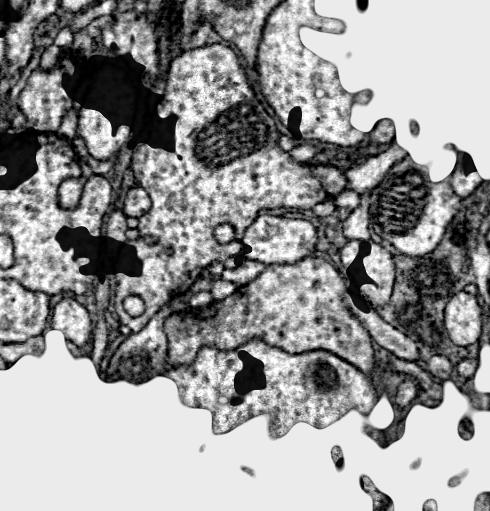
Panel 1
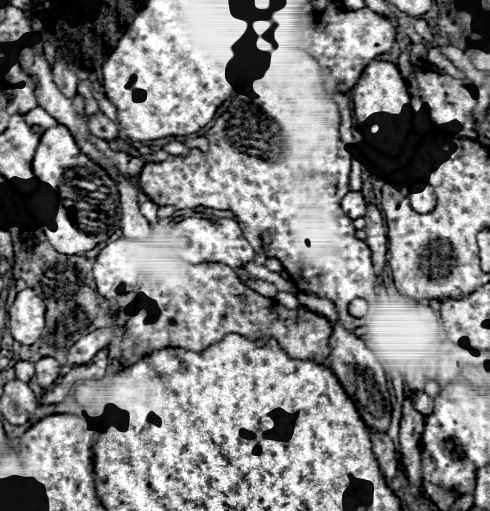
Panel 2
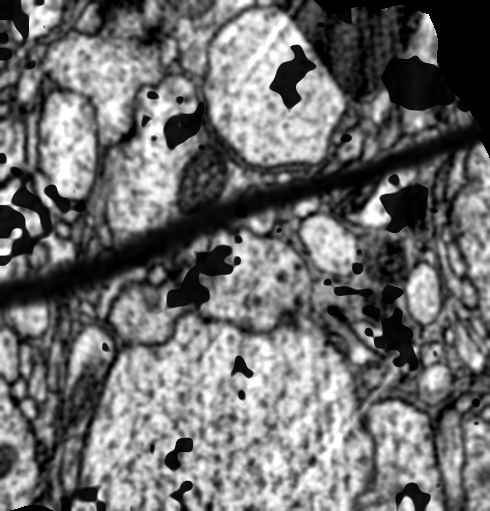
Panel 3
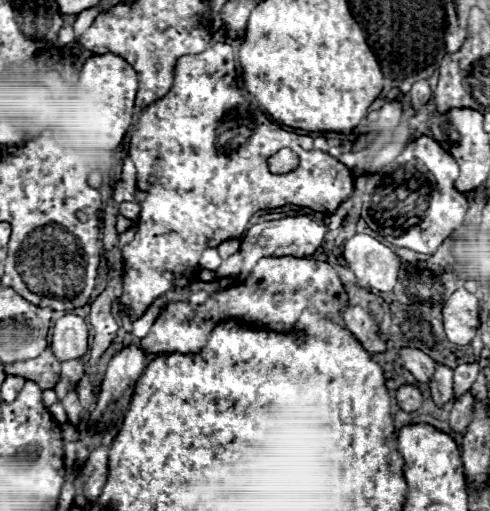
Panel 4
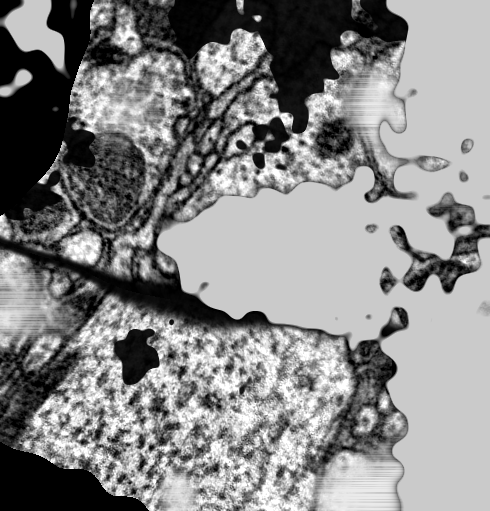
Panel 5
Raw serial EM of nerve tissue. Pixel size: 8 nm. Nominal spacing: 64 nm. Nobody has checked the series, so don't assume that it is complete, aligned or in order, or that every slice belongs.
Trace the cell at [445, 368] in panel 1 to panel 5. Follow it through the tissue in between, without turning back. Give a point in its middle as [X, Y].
[393, 424]

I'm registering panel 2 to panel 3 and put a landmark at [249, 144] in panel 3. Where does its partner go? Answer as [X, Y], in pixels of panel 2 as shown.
[204, 106]

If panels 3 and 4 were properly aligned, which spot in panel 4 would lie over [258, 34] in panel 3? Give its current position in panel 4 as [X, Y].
[302, 7]

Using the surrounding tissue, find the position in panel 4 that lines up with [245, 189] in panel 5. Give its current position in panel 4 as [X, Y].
[181, 210]

